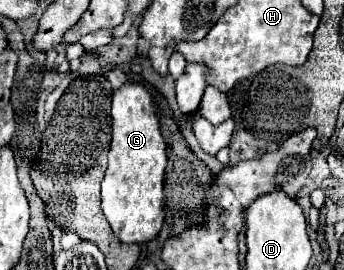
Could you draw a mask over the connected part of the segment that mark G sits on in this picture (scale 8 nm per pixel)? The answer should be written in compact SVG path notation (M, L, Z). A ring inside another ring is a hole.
M124 83L112 95L112 143L108 151L108 169L102 179L102 211L116 237L122 243L144 243L158 235L164 223L164 169L168 163L166 143L160 131L154 97L142 83Z

